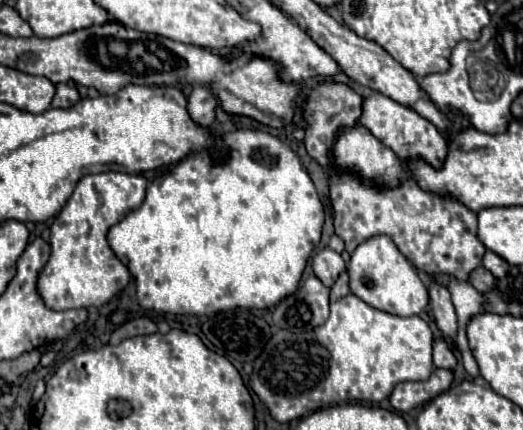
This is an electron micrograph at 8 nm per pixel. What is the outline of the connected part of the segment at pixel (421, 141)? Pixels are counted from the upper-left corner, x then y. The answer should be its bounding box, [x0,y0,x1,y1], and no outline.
[358,92,448,168]

